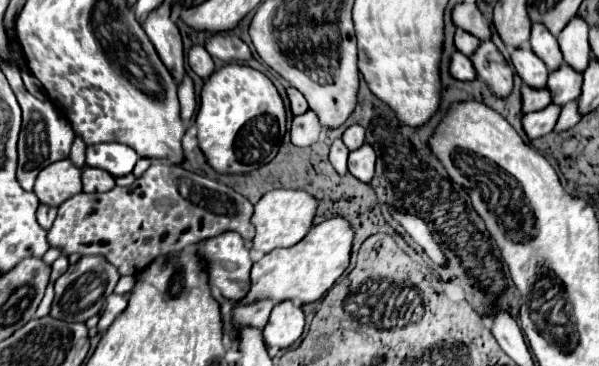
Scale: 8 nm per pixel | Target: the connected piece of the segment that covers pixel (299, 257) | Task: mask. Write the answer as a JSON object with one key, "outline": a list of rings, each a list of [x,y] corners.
{"outline":[[[330,218],[322,224],[312,226],[310,232],[304,236],[304,240],[300,240],[298,244],[290,248],[272,250],[264,254],[258,262],[254,262],[250,270],[252,284],[250,284],[248,294],[238,302],[228,300],[228,298],[218,298],[220,308],[232,310],[232,308],[248,306],[260,300],[272,300],[272,302],[292,300],[296,306],[320,300],[346,270],[348,260],[350,260],[352,238],[354,238],[354,232],[344,218]]]}

